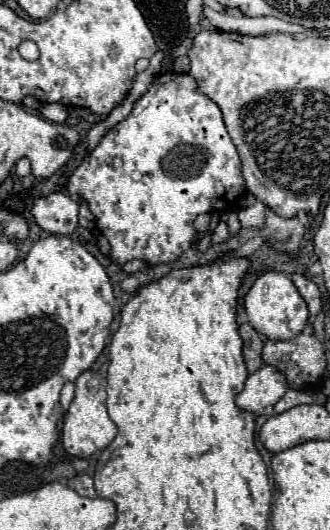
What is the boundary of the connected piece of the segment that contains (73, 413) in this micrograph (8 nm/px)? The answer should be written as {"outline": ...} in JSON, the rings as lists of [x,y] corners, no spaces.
{"outline":[[[88,370],[76,380],[76,394],[74,394],[74,400],[68,408],[68,412],[66,412],[64,428],[62,428],[62,444],[70,456],[88,458],[90,454],[106,448],[114,440],[118,428],[106,412],[106,400],[108,400],[106,386],[108,386],[108,371],[106,377],[102,378],[100,374]]]}

